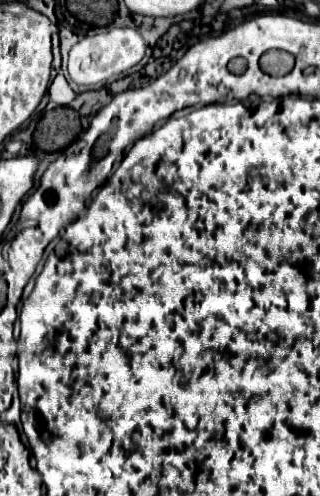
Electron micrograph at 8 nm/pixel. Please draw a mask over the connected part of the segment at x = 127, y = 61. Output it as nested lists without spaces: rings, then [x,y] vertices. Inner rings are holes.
[[[113,28],[105,34],[85,36],[69,52],[69,76],[75,84],[91,86],[133,68],[143,58],[143,54],[145,54],[145,42],[141,34],[133,28]]]

